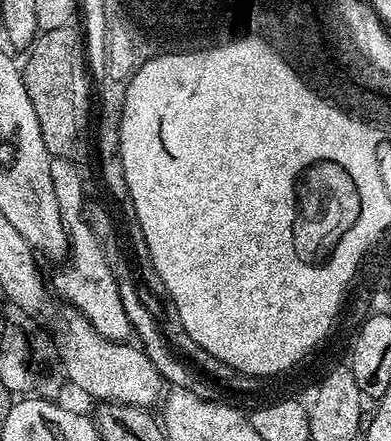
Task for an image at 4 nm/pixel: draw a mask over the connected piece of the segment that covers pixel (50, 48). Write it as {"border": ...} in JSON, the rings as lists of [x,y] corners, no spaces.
{"border":[[[67,25],[54,31],[43,31],[37,36],[27,54],[28,62],[23,62],[22,72],[26,95],[34,103],[34,115],[38,115],[38,127],[42,127],[42,143],[46,143],[49,157],[75,158],[75,153],[84,145],[84,136],[89,136],[88,108],[94,105],[94,89],[90,84],[89,58],[86,56],[86,41],[81,30]]]}

